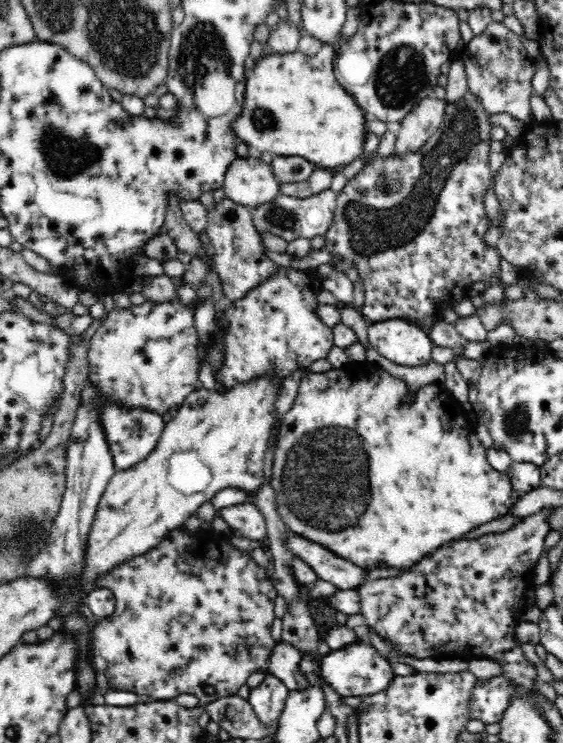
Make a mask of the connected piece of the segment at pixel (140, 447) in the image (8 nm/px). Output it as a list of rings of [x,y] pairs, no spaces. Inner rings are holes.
[[[104,395],[100,423],[106,431],[106,439],[108,439],[116,471],[130,469],[150,456],[156,449],[161,432],[165,427],[162,415],[147,410],[132,410],[132,412],[129,412],[125,408],[118,408],[115,404],[110,404]]]

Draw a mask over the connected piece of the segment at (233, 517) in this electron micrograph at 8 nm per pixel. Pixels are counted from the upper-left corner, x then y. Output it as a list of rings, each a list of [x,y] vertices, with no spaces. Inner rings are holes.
[[[246,502],[218,509],[215,515],[224,520],[231,534],[263,542],[267,536],[267,524],[264,515],[254,502]]]

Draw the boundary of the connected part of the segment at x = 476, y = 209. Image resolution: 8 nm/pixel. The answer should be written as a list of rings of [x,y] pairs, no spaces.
[[[468,88],[454,102],[445,101],[442,124],[418,152],[406,156],[393,154],[388,158],[373,156],[362,172],[348,179],[347,185],[337,194],[334,224],[324,236],[323,248],[339,256],[340,260],[332,265],[334,269],[344,271],[350,263],[357,267],[365,288],[361,309],[364,319],[380,322],[414,318],[427,329],[440,320],[446,309],[464,298],[472,282],[479,280],[499,284],[483,295],[486,302],[506,299],[500,288],[502,282],[497,278],[502,258],[497,249],[484,247],[482,243],[482,235],[488,229],[483,200],[490,186],[488,152],[492,128],[491,115],[478,95]]]

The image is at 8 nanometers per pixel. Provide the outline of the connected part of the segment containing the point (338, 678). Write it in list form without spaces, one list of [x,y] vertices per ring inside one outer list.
[[[354,642],[340,650],[330,650],[319,658],[320,676],[336,694],[342,697],[371,695],[384,690],[394,675],[390,673],[390,661],[380,658],[373,646]]]

